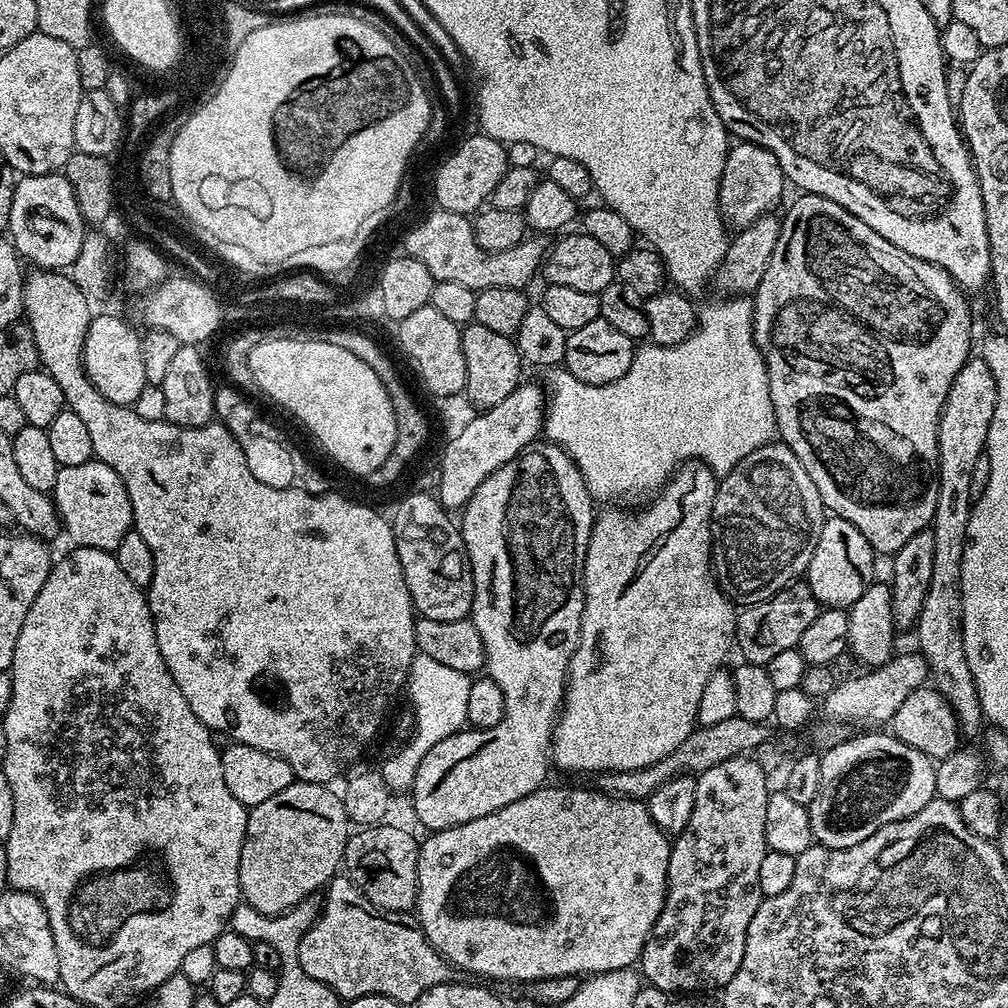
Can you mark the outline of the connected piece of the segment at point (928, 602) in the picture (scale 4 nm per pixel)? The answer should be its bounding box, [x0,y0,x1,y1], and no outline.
[914,358,998,737]

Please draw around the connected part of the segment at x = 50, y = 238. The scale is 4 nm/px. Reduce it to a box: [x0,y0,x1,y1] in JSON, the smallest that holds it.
[7,172,86,270]

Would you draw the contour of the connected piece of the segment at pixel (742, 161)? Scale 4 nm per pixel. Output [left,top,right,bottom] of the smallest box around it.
[720,142,786,229]

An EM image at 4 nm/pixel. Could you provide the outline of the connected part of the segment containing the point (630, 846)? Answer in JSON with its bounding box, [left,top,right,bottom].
[414,786,672,982]

